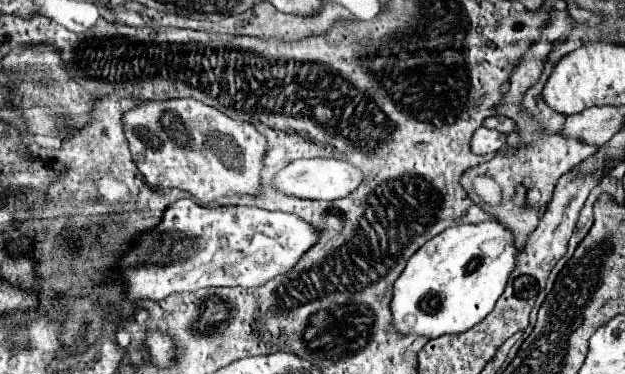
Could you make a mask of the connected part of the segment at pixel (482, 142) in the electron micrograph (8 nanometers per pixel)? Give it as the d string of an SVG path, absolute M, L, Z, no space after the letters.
M479 127L473 135L473 143L471 149L477 155L487 155L487 153L497 153L501 149L507 147L507 137L499 131L487 129L487 127Z

